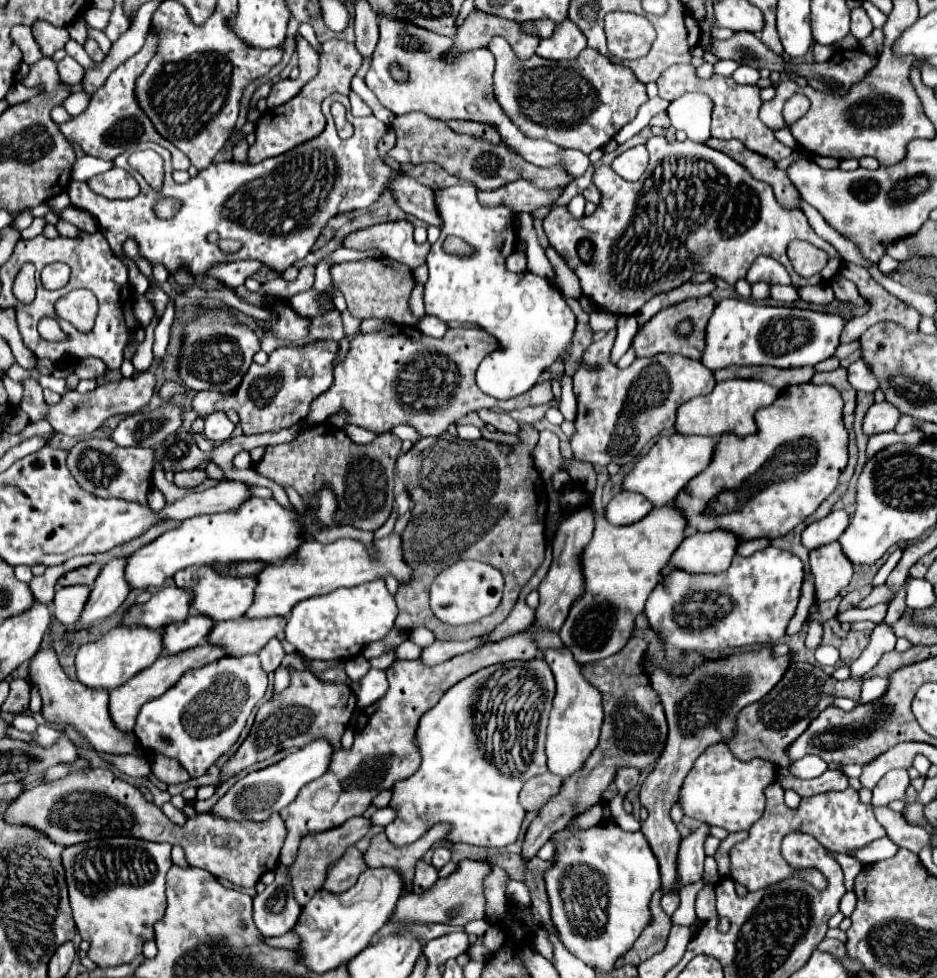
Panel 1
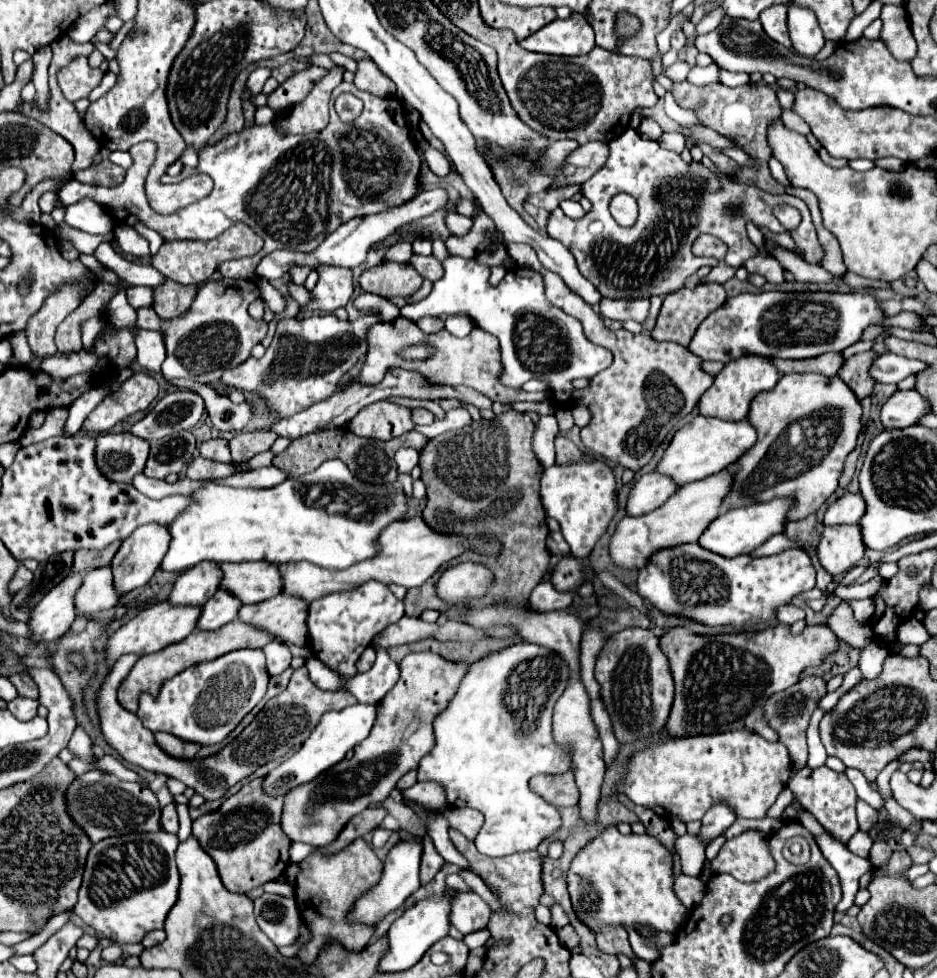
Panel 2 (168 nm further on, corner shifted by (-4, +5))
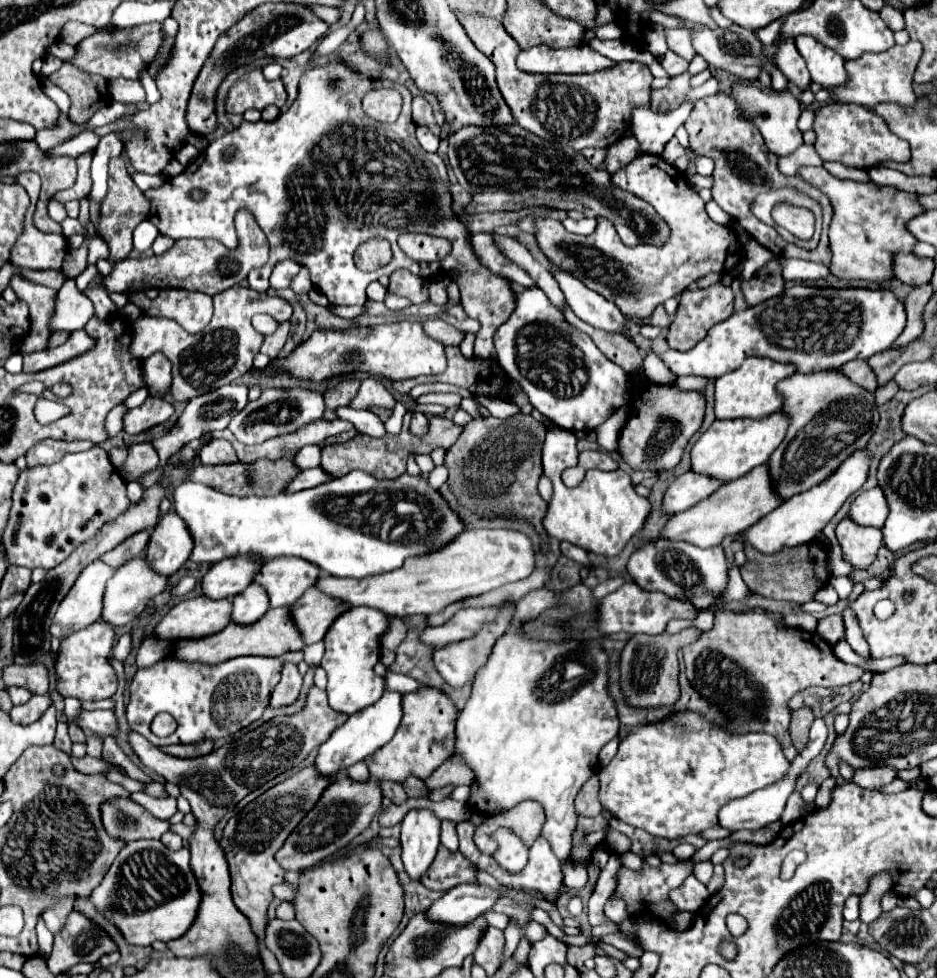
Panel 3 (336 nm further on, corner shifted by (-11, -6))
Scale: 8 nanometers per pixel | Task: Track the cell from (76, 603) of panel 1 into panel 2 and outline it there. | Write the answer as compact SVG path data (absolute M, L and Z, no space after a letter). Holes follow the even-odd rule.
M97 568L85 574L81 590L75 596L75 608L81 616L91 616L95 612L107 610L115 606L119 600L113 588L113 574L111 568Z

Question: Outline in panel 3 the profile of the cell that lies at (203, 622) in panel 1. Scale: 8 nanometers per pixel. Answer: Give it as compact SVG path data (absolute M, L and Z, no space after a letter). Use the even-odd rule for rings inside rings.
M252 583L232 599L232 605L232 621L248 625L258 621L268 611L268 593Z

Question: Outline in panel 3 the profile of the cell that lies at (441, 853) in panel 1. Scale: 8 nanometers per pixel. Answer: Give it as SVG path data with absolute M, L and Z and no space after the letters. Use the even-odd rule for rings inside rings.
M486 911L484 915L486 915L486 919L488 919L488 923L490 923L492 927L498 927L498 929L502 929L502 931L504 931L504 929L508 927L508 923L510 923L506 915L500 915L500 913L494 913L494 911Z

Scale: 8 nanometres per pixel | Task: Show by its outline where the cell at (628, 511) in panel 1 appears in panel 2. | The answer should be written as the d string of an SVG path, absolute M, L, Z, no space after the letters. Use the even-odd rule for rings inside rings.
M657 472L643 474L629 492L625 512L627 512L627 516L647 514L647 512L659 508L675 490L677 490L677 486L671 482L671 478L659 476Z

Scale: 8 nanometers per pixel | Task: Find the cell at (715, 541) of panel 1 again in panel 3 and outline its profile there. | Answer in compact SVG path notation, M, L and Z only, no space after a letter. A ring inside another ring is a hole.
M868 449L854 451L854 455L844 459L844 463L840 463L840 467L828 479L824 479L822 483L812 487L808 493L798 493L798 495L786 499L776 511L772 511L764 519L760 519L756 525L746 529L744 531L744 543L750 543L758 551L770 555L770 553L780 551L784 545L796 547L796 545L804 545L808 541L814 541L816 535L840 511L844 501L866 483L868 469L870 469L870 457L872 455L868 453Z

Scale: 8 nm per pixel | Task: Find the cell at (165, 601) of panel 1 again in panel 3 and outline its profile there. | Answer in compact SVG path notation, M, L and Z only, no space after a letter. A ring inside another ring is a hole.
M224 559L212 565L204 575L204 595L210 599L234 597L252 583L256 571L260 571L260 563L256 563L256 559Z

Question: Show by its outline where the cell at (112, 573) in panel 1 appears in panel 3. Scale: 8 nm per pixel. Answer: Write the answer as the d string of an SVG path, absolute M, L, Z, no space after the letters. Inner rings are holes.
M168 511L154 527L150 543L146 547L146 555L150 559L150 565L160 575L174 575L192 553L192 533L188 531L188 525L176 515L174 511Z

